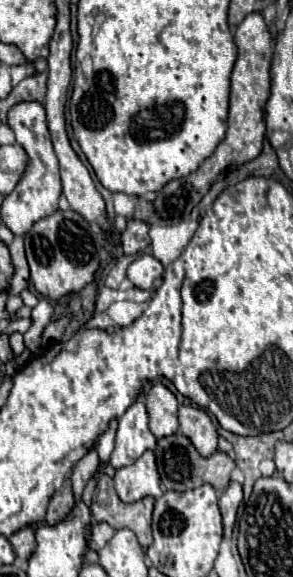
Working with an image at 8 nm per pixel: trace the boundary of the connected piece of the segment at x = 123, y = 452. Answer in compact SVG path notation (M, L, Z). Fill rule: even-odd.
M136 400L118 420L118 432L116 432L110 464L114 468L128 466L134 460L138 460L146 450L154 450L154 448L156 448L156 438L148 428L146 406L144 402Z

